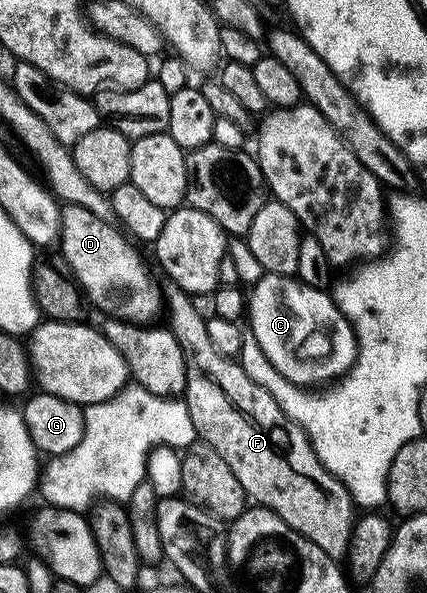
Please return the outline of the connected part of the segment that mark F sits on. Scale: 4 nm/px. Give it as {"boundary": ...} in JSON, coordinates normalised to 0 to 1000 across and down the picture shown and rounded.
{"boundary":[[[412,484],[398,489],[398,494],[396,489],[391,494],[391,524],[398,524],[403,533],[391,548],[429,585],[438,604],[443,644],[433,649],[429,675],[447,693],[447,713],[457,713],[464,739],[504,754],[504,761],[513,761],[513,767],[532,774],[532,788],[541,788],[541,794],[550,794],[550,808],[569,815],[569,828],[585,847],[600,848],[609,857],[632,858],[644,868],[660,872],[684,892],[738,914],[766,938],[782,943],[806,941],[817,931],[817,904],[827,901],[831,877],[831,847],[817,836],[806,815],[789,809],[775,794],[766,794],[766,788],[756,788],[747,767],[738,767],[721,734],[667,698],[649,676],[623,675],[623,683],[614,690],[588,691],[583,703],[546,678],[536,649],[590,651],[588,632],[569,626],[562,607],[527,602],[504,592],[504,578],[494,578],[494,565],[485,565],[485,540],[478,533],[471,535],[468,524],[452,516],[454,503]]]}

